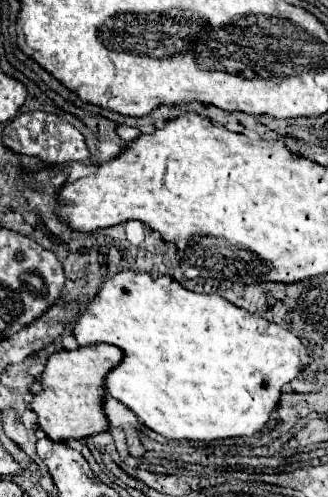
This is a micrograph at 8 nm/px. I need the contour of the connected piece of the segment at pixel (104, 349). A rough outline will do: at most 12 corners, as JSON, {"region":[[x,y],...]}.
{"region":[[113,345],[57,351],[31,411],[53,441],[109,429]]}

